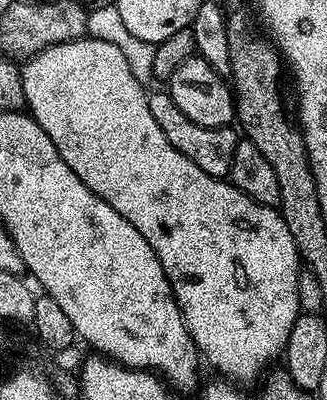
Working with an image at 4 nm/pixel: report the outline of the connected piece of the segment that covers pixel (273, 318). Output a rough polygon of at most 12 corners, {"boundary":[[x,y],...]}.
{"boundary":[[114,44],[20,71],[147,244],[198,355],[256,383],[298,314],[280,209],[171,148]]}

